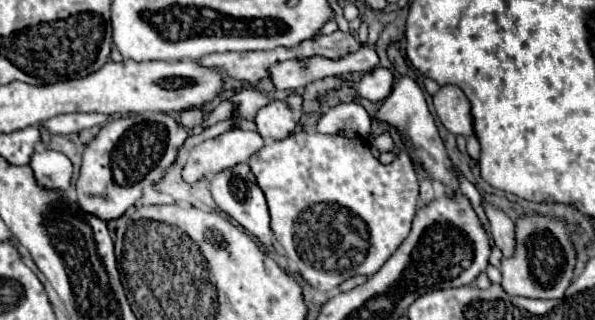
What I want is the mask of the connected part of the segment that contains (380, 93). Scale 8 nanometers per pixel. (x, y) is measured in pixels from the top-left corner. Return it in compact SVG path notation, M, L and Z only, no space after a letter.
M376 67L374 71L368 71L362 81L358 83L358 95L368 101L382 101L390 95L394 83L394 75L390 69Z

